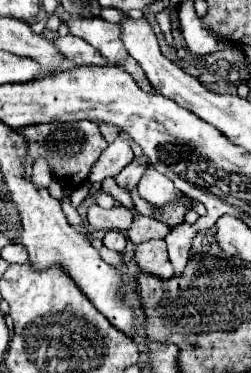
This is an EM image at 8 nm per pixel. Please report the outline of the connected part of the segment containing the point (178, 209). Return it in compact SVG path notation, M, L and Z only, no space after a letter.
M182 193L178 195L178 201L174 203L168 203L168 205L162 205L162 207L156 207L156 213L152 215L154 219L174 227L174 225L180 225L184 223L184 215L188 209L192 209L192 199L190 197L184 197Z

